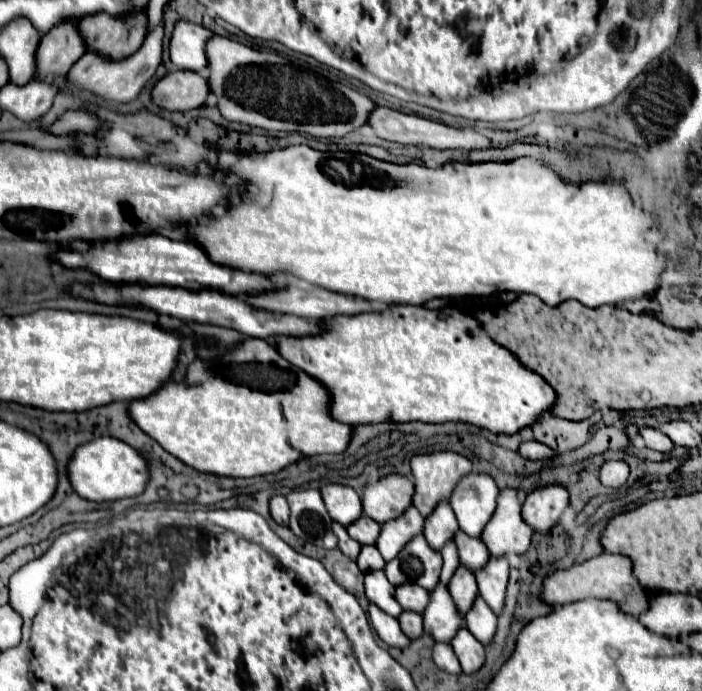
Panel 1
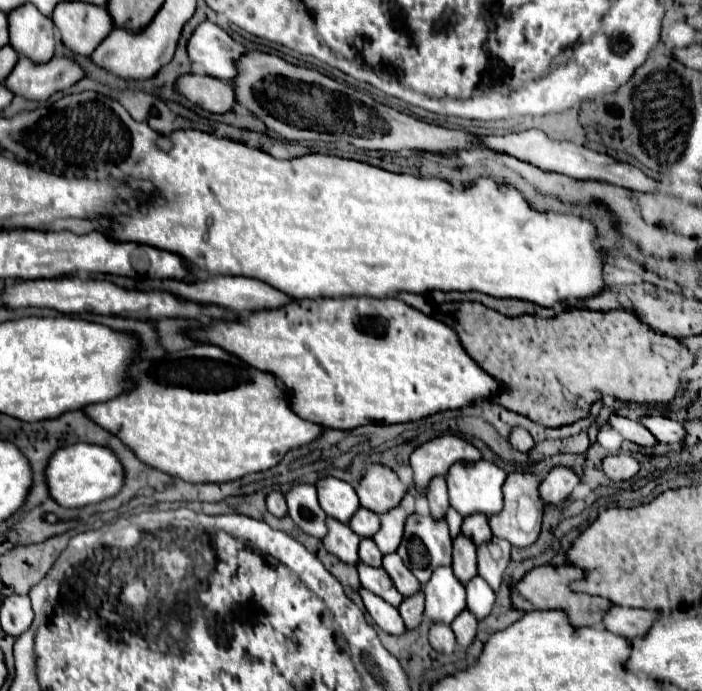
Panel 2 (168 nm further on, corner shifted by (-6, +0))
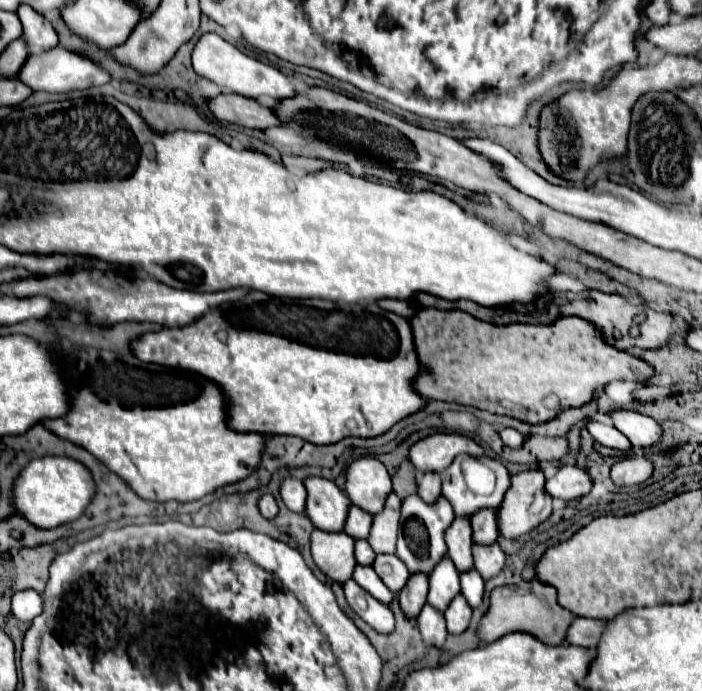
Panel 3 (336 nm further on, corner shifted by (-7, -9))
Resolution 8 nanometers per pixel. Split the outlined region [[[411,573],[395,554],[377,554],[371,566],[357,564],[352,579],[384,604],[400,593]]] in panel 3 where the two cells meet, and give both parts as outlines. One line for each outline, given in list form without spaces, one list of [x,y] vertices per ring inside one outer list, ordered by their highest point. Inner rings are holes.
[[[377,554],[371,566],[377,577],[380,577],[393,594],[400,593],[411,574],[408,567],[395,554]]]
[[[357,564],[354,568],[352,579],[364,588],[365,592],[369,592],[374,598],[380,600],[384,604],[390,604],[393,600],[393,593],[386,585],[377,577],[377,573],[372,566]]]

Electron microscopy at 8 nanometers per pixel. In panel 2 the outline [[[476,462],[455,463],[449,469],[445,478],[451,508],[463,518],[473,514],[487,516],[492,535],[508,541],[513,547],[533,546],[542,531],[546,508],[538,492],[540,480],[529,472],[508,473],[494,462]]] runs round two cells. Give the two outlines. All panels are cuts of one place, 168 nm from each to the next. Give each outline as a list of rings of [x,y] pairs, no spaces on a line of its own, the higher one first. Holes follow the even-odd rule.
[[[485,460],[476,462],[455,463],[445,477],[451,508],[455,509],[463,518],[473,514],[483,514],[487,518],[492,517],[500,513],[504,506],[502,487],[509,473],[494,462]]]
[[[529,472],[509,473],[503,484],[504,506],[500,513],[488,517],[488,525],[492,535],[508,541],[511,546],[527,548],[533,546],[542,531],[542,518],[546,503],[541,500],[538,492],[540,480]]]

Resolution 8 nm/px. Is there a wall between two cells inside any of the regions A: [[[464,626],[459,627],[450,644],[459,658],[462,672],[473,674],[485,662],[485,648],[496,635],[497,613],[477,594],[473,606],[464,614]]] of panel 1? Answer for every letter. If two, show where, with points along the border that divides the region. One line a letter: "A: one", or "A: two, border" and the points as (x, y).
A: two, border (464, 625), (474, 636), (485, 645)

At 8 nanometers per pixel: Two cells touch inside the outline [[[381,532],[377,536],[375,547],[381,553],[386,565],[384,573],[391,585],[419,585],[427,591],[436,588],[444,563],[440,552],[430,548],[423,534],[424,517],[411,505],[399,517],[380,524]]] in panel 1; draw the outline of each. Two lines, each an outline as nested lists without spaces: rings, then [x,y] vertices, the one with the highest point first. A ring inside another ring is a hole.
[[[411,505],[399,517],[380,524],[381,532],[377,536],[375,547],[384,561],[392,561],[404,545],[418,534],[423,534],[424,517]]]
[[[418,534],[413,537],[413,540],[404,545],[401,552],[397,553],[392,561],[386,562],[384,573],[391,585],[414,584],[421,586],[427,591],[431,591],[431,589],[436,588],[437,582],[440,581],[443,563],[444,561],[440,552],[430,548],[424,534]]]

